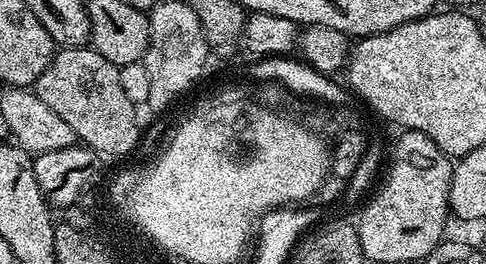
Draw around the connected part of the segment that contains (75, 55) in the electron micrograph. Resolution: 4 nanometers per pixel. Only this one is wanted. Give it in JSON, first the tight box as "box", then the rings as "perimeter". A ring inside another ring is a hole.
{"box":[34,45,141,156],"perimeter":[[[91,45],[59,48],[47,69],[36,78],[34,90],[39,99],[46,101],[46,105],[74,129],[83,146],[91,147],[101,156],[128,155],[135,149],[136,142],[141,142],[138,107],[122,90],[120,68],[106,61]]]}

